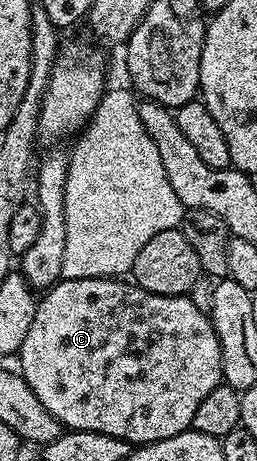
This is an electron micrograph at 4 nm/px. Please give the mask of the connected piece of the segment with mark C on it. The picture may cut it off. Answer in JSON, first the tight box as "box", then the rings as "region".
{"box":[18,277,222,445],"region":[[[120,277],[111,279],[66,279],[47,288],[39,296],[34,321],[30,321],[30,330],[26,332],[26,341],[22,341],[22,349],[18,353],[20,359],[19,374],[24,376],[26,385],[34,389],[38,401],[54,413],[61,428],[69,431],[89,431],[90,433],[106,433],[110,437],[125,439],[133,445],[143,445],[154,441],[166,441],[178,433],[189,430],[194,421],[194,413],[199,403],[207,397],[210,389],[221,386],[222,349],[218,341],[218,333],[214,329],[209,312],[204,311],[188,295],[159,295],[150,293],[136,286],[131,281]]]}

